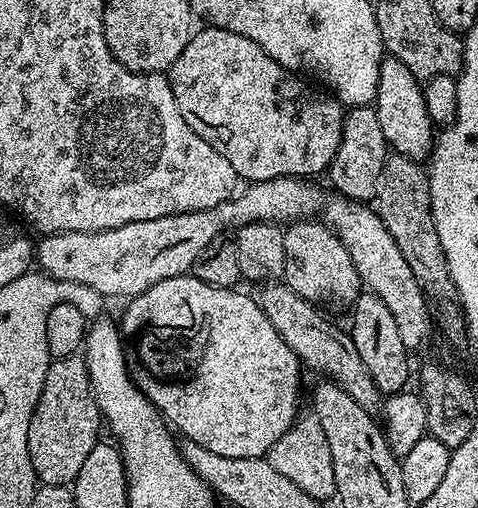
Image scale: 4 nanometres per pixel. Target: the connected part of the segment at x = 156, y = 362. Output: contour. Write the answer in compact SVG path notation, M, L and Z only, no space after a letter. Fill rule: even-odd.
M193 275L164 279L160 283L148 287L148 291L129 298L127 305L130 306L123 311L122 321L120 320L120 332L123 338L130 340L131 337L132 340L138 341L138 361L146 368L135 368L133 370L132 376L138 388L158 408L158 412L166 418L167 422L179 434L181 434L180 432L183 433L181 436L185 440L196 443L208 451L216 451L216 455L228 455L228 459L266 457L271 447L276 443L276 439L280 439L280 435L284 435L286 431L292 428L294 422L300 416L298 388L302 385L302 368L304 368L304 365L298 354L295 353L293 344L289 340L286 342L282 338L285 337L283 330L278 328L275 318L268 316L265 308L259 302L257 305L248 294L238 292L237 288L221 289L220 287L212 287L208 283L196 279Z

